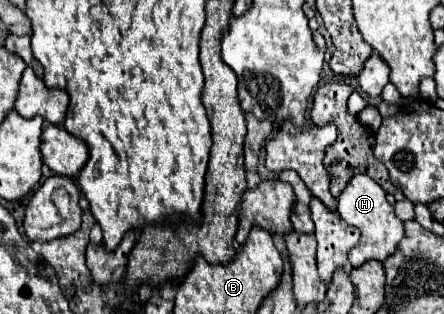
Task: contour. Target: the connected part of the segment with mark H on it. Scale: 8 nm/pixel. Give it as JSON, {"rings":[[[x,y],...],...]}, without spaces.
{"rings":[[[358,174],[348,182],[346,190],[338,196],[338,214],[344,218],[346,224],[352,224],[362,232],[360,242],[348,254],[348,260],[354,268],[362,266],[368,260],[384,262],[388,256],[396,252],[400,240],[404,238],[402,220],[394,214],[394,208],[386,200],[386,192],[382,190],[382,186],[368,174]]]}

